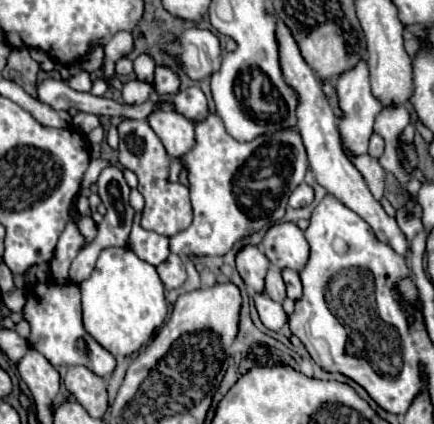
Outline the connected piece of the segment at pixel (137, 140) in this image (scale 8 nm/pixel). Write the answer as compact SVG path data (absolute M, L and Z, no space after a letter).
M122 120L116 128L120 134L120 164L138 176L138 190L146 200L140 222L142 228L152 228L154 232L160 228L160 234L166 234L162 232L162 228L176 228L178 232L186 230L192 224L188 188L178 182L168 182L168 154L162 148L162 142L158 140L150 124L146 124L146 120Z

